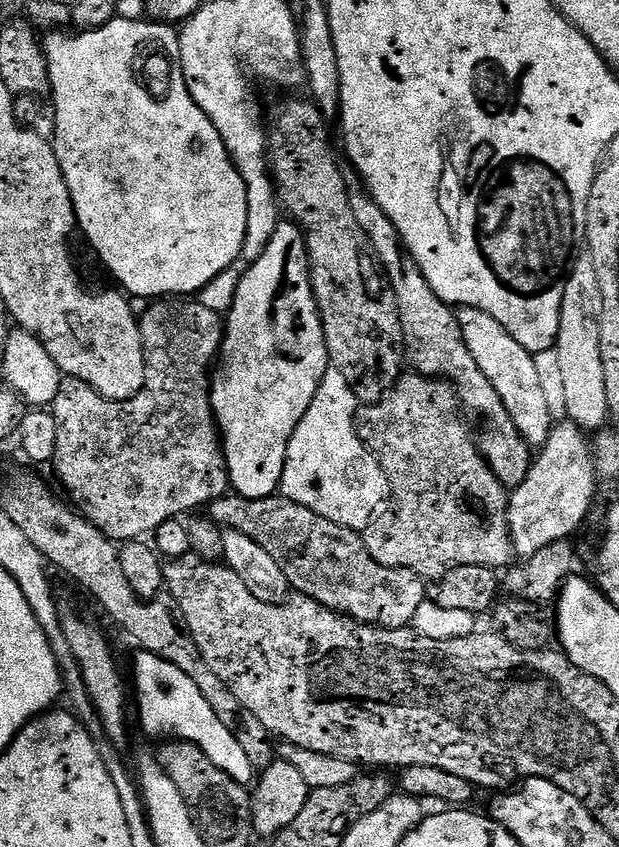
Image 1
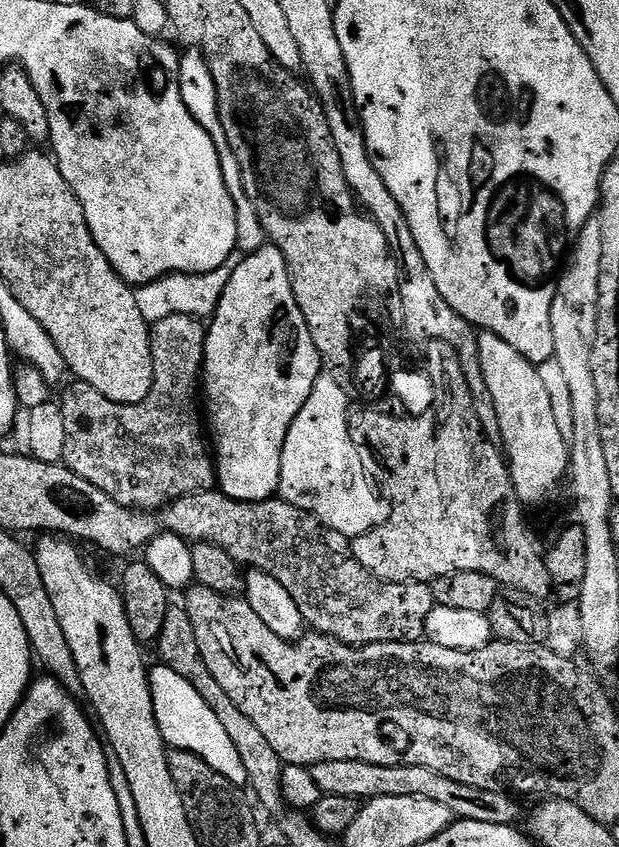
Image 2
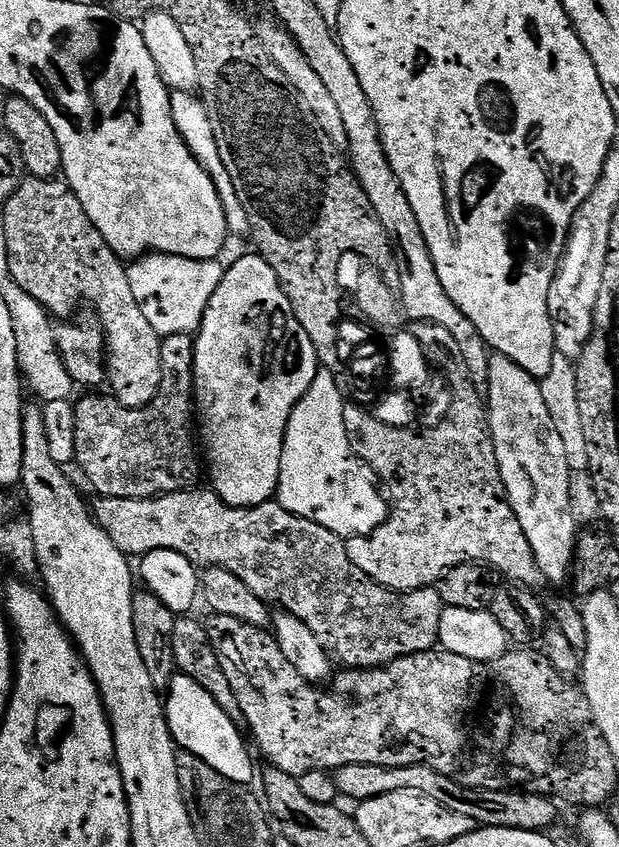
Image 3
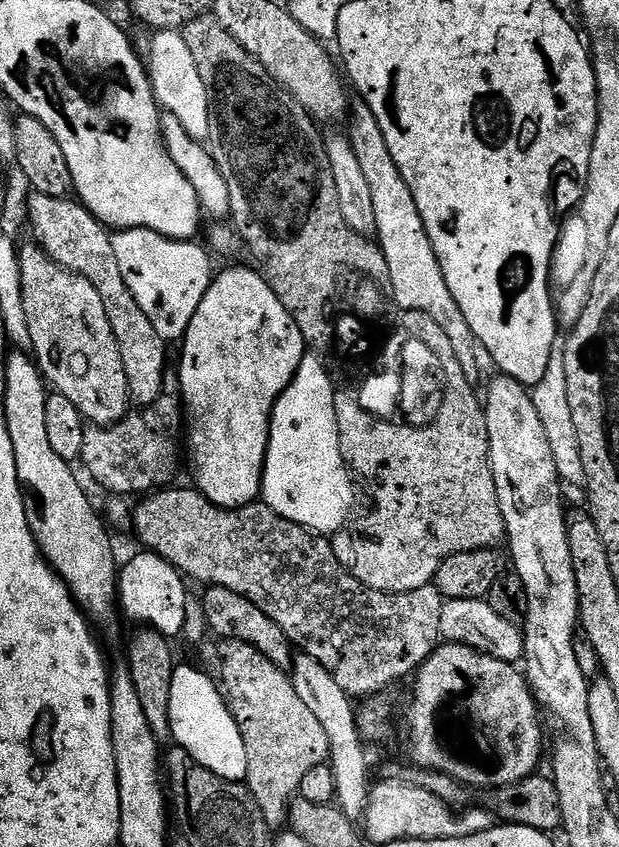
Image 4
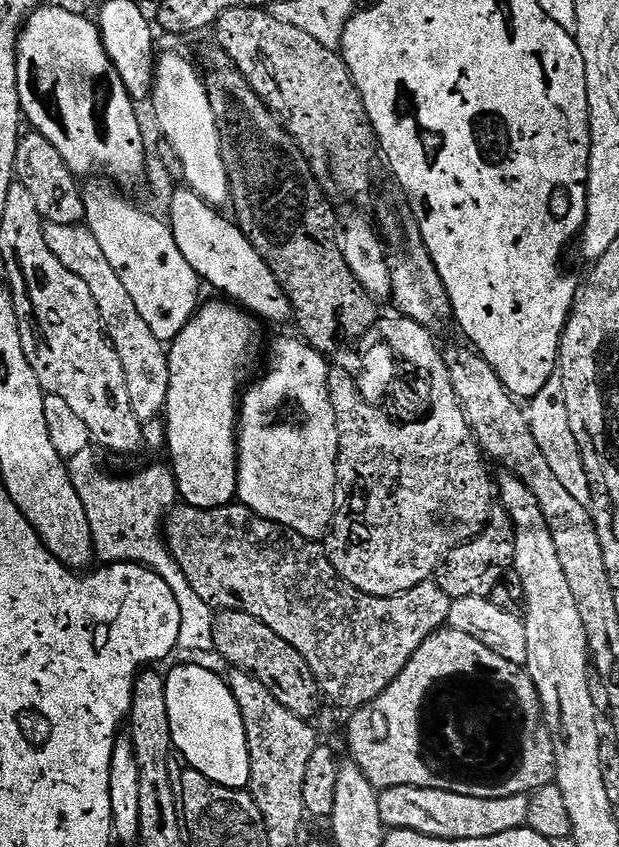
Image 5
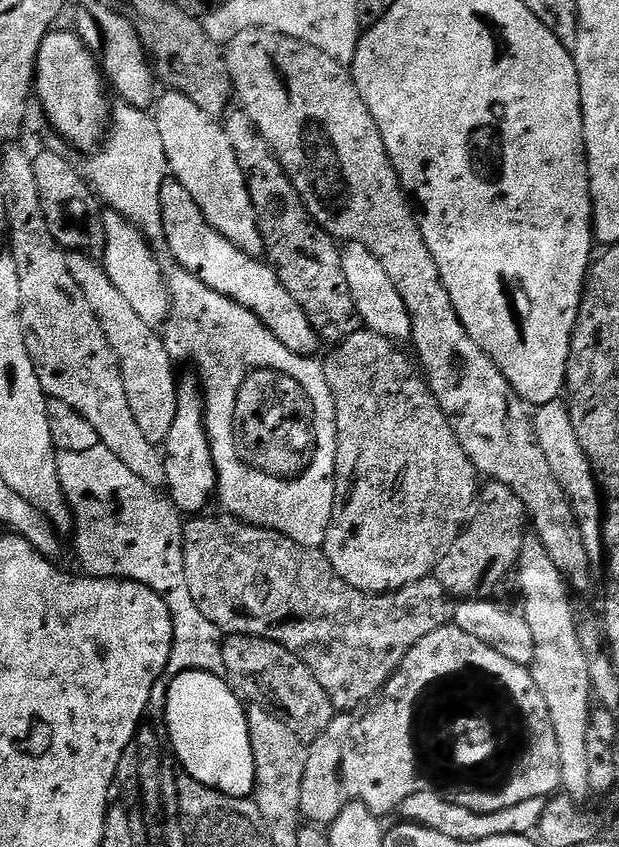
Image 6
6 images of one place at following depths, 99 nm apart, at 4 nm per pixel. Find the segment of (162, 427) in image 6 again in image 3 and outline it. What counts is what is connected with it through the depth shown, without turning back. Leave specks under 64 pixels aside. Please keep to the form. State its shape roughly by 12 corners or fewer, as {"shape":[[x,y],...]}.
{"shape":[[63,179],[2,204],[14,282],[53,317],[83,300],[123,408],[160,389],[162,338],[125,261]]}

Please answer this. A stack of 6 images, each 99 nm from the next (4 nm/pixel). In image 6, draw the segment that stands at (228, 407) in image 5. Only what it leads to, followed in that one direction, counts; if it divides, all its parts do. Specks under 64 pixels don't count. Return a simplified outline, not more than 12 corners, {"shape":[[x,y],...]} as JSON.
{"shape":[[179,385],[162,445],[166,492],[200,514],[218,488],[204,398]]}

